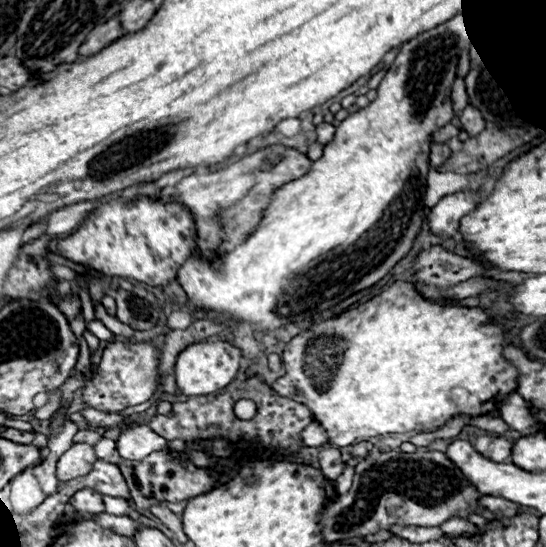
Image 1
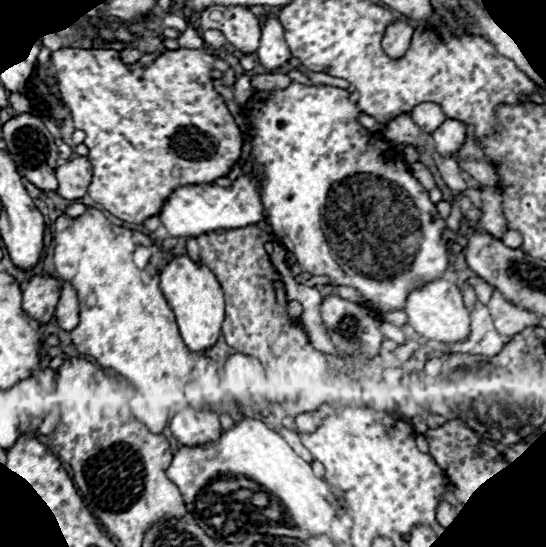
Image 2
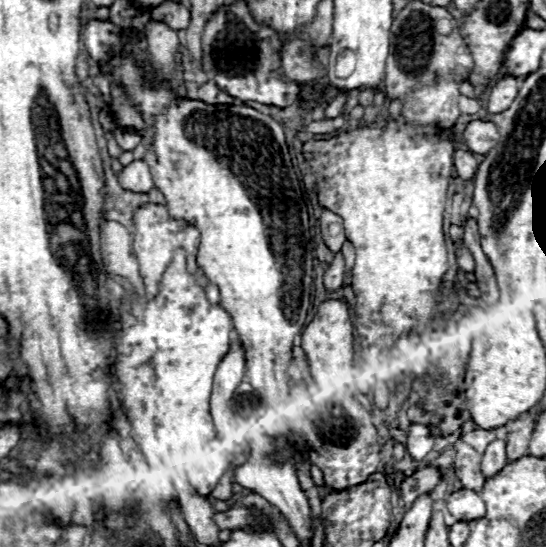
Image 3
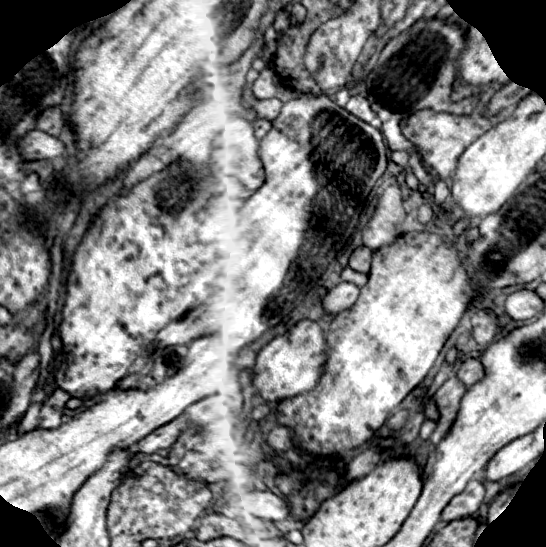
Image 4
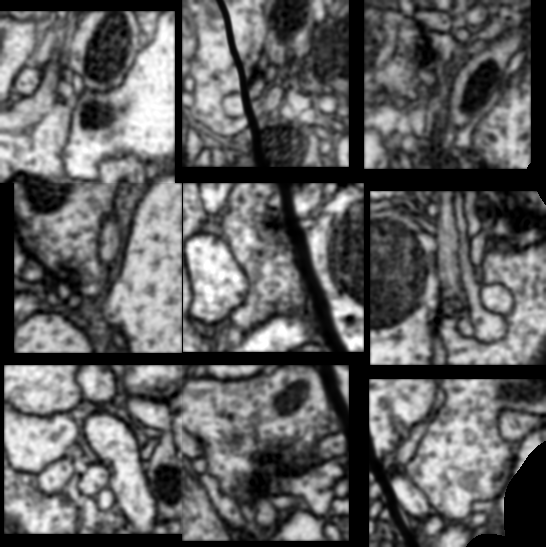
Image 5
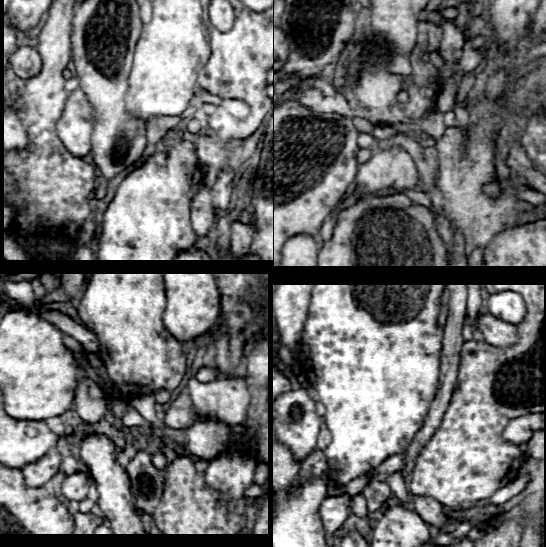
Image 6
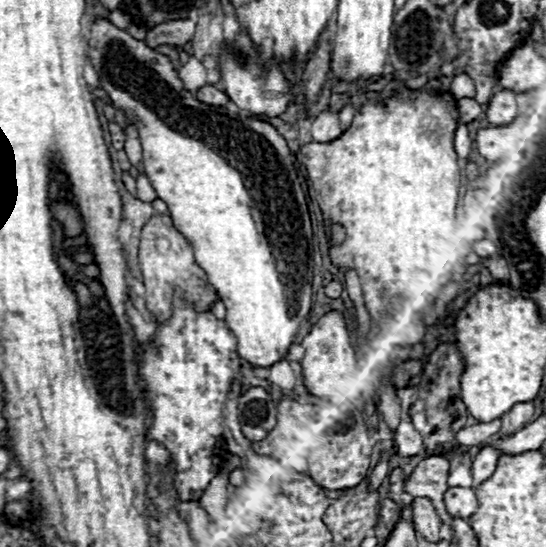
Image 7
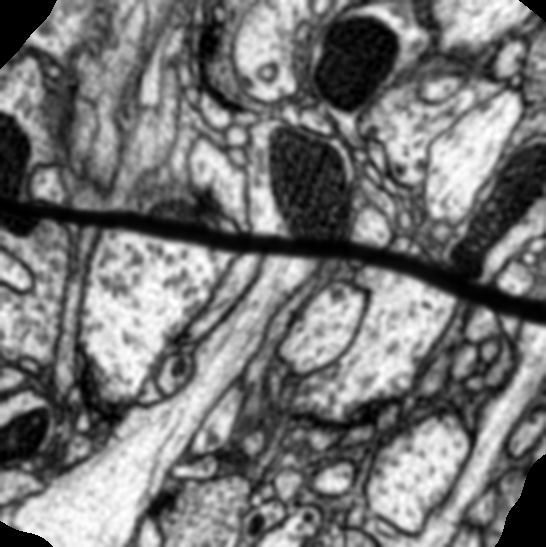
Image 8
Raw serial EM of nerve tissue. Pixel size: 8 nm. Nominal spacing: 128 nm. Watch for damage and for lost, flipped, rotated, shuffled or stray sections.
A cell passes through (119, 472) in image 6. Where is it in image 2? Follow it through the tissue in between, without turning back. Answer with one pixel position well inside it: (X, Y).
(21, 228)

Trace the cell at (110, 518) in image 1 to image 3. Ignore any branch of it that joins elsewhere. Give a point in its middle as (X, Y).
(494, 459)

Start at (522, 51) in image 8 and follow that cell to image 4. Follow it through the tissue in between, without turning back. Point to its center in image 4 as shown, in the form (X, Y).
(512, 93)

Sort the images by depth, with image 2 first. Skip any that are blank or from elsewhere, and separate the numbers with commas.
2, 5, 6, 8, 4, 3, 7, 1

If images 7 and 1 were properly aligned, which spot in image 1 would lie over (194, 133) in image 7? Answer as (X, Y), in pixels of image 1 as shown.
(399, 158)

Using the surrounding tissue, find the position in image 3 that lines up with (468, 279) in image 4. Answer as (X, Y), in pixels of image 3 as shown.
(415, 157)

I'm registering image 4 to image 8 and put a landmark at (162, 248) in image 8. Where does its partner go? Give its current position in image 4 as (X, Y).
(153, 239)

